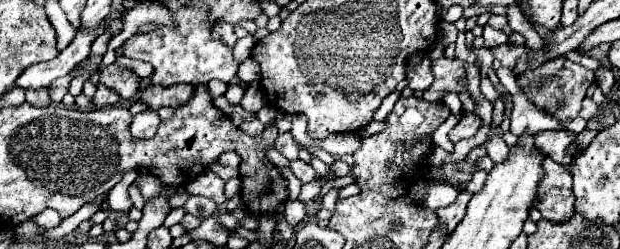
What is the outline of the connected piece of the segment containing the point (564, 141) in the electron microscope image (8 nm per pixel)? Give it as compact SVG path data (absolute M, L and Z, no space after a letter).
M539 131L533 135L533 141L535 147L541 149L541 153L549 155L553 161L569 165L571 157L565 157L565 149L573 143L573 135L573 131Z

